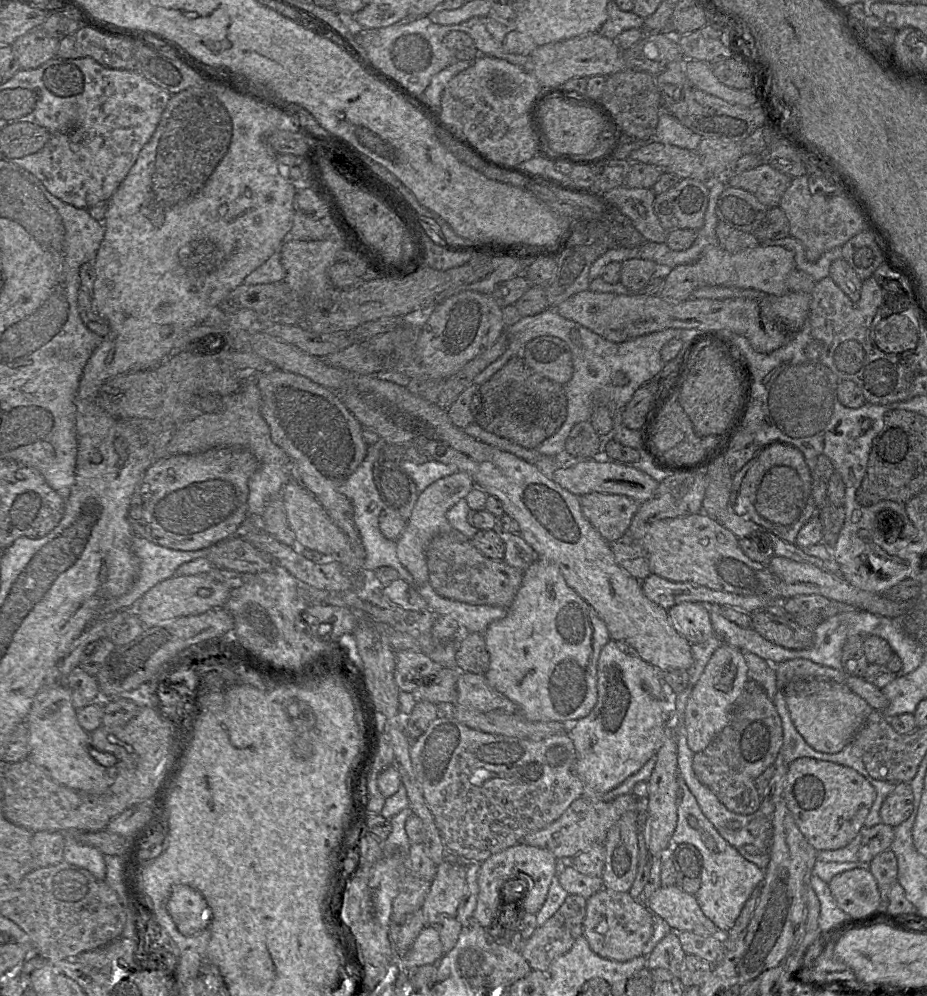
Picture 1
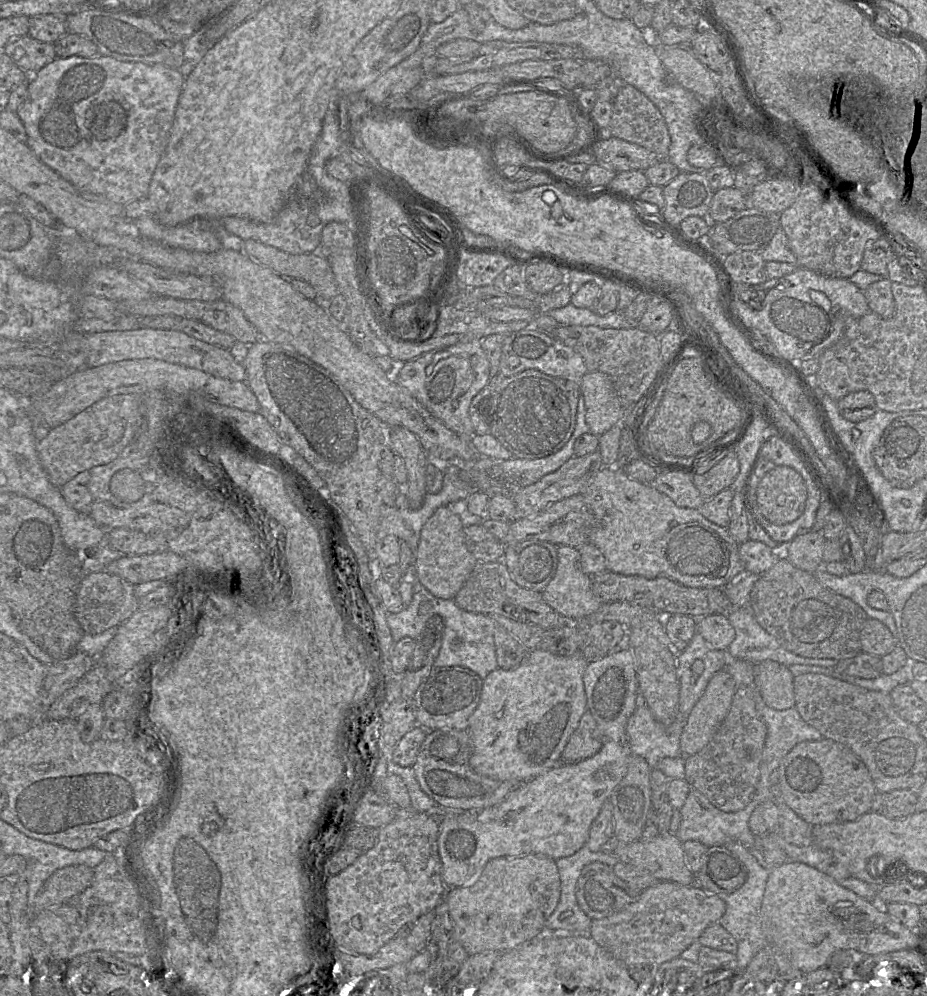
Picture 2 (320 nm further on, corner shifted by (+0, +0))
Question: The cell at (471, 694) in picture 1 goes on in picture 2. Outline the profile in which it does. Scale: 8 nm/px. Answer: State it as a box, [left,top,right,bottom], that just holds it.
[413,666,482,730]

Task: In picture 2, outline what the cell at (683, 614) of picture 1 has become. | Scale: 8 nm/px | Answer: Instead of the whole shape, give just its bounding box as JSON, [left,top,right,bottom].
[697,614,735,650]

